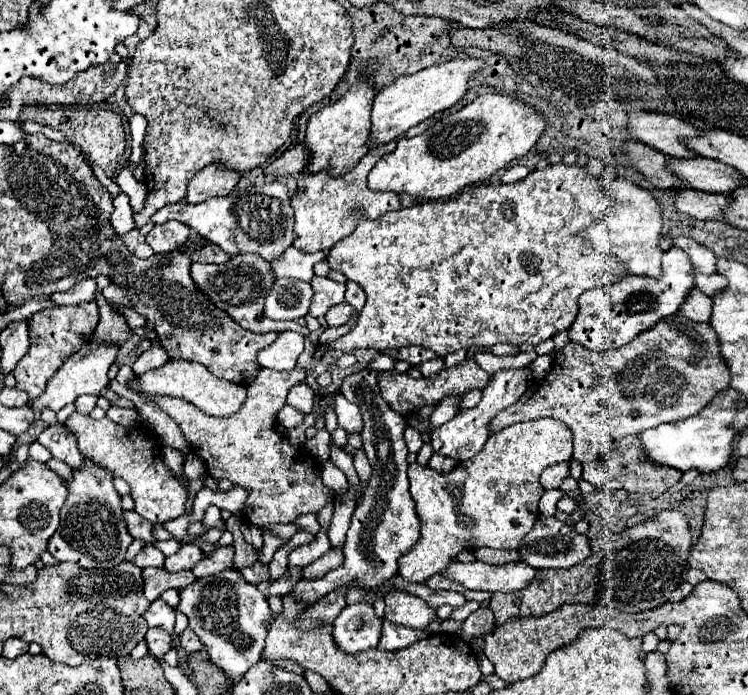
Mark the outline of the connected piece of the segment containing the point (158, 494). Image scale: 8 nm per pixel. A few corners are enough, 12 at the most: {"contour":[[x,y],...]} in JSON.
{"contour":[[72,413],[78,449],[130,485],[144,519],[184,515],[184,487],[146,425]]}

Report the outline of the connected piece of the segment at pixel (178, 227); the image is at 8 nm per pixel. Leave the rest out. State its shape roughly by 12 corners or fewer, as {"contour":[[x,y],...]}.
{"contour":[[180,221],[156,225],[146,243],[154,253],[170,253],[188,237]]}

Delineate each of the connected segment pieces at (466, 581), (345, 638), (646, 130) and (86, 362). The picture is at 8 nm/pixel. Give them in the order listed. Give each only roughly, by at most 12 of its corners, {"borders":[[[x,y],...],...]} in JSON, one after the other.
{"borders":[[[452,561],[442,575],[466,589],[512,593],[534,579],[526,563]],[[372,603],[346,605],[334,641],[346,653],[372,649],[382,619]],[[630,113],[630,133],[670,157],[698,153],[702,129],[672,115]],[[86,335],[48,379],[34,411],[100,395],[118,345]]]}

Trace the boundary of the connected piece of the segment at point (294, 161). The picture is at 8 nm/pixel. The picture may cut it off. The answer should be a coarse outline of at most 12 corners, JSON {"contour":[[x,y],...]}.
{"contour":[[296,145],[270,163],[266,175],[302,173],[310,151]]}

